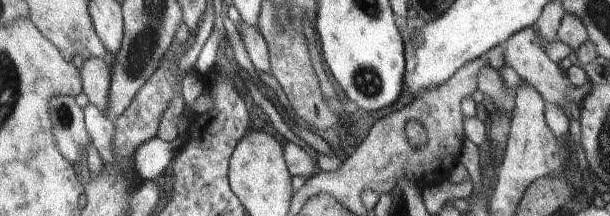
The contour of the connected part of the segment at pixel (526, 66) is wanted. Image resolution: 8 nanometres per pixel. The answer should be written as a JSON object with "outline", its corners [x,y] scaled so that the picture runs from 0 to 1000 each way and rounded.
{"outline":[[[875,125],[862,130],[856,144],[848,144],[844,162],[834,171],[833,194],[825,213],[831,306],[841,315],[851,343],[852,361],[864,375],[890,449],[893,477],[910,486],[920,514],[931,486],[933,500],[938,500],[944,519],[956,495],[952,477],[959,468],[959,449],[966,440],[966,421],[972,421],[972,389],[967,380],[954,403],[938,394],[913,292],[903,282],[895,255],[892,204],[877,167],[875,144]]]}

